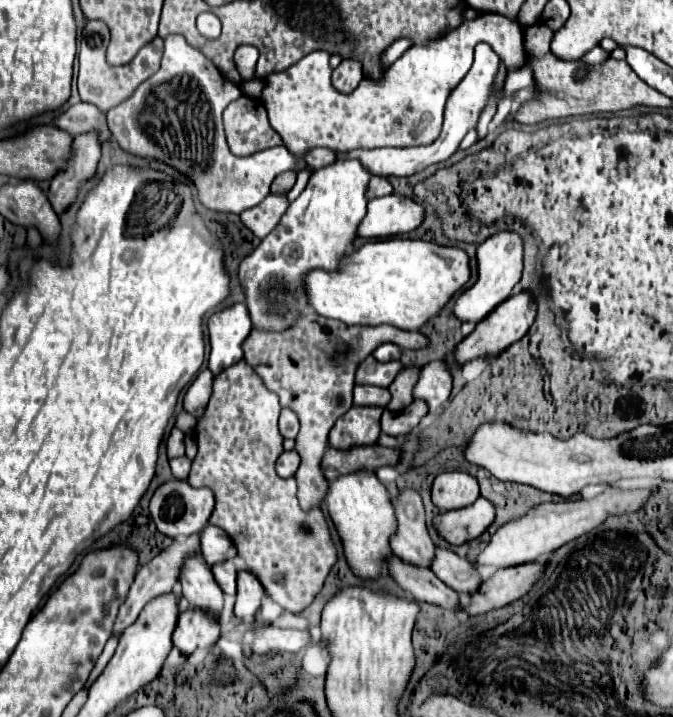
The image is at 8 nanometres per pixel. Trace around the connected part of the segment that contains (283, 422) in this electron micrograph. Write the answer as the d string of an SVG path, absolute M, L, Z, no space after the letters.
M283 410L281 418L279 418L279 430L283 434L283 438L297 438L299 434L299 420L291 410Z

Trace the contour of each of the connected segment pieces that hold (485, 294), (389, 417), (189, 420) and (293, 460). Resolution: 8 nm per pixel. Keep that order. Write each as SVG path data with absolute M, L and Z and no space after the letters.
M501 232L487 238L477 248L477 282L463 290L453 306L453 316L465 324L477 324L489 312L493 312L503 300L511 296L513 286L519 282L523 270L523 244L521 238L513 232Z
M413 400L409 408L403 408L401 412L385 410L381 416L381 432L395 438L409 434L425 414L427 414L427 404L421 400Z
M185 410L177 416L177 422L175 422L175 426L181 428L185 434L191 434L195 430L195 424L197 424L197 420L189 412L185 412Z
M289 450L289 452L283 452L281 456L279 456L279 460L277 460L277 466L275 466L275 470L277 470L277 474L281 476L281 478L291 478L291 476L295 476L295 472L297 472L297 468L299 468L299 454L295 452L295 450Z

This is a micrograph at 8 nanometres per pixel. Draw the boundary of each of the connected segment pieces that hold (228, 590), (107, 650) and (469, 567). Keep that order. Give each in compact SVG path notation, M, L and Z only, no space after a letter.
M225 560L219 564L213 564L213 576L217 580L217 584L221 586L221 590L229 596L235 596L235 578L237 578L237 568L233 564L233 560Z
M113 636L107 641L101 655L99 656L93 670L90 673L88 680L84 684L84 688L89 688L91 684L98 678L98 676L104 670L108 661L113 656L117 648L118 642L119 642L119 636Z
M437 548L431 570L437 574L439 580L443 580L449 588L453 588L459 594L475 592L481 584L481 576L477 574L475 566L463 558L459 558L449 548Z

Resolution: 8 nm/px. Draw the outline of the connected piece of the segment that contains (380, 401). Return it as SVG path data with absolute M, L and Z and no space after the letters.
M357 384L355 386L355 406L379 406L385 408L385 404L391 400L387 388L379 386L367 386L367 384Z

